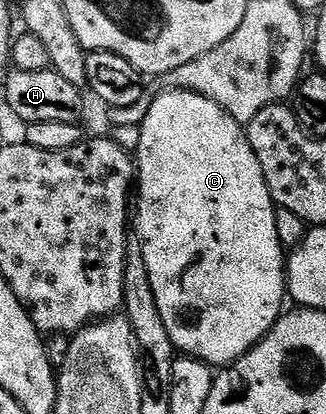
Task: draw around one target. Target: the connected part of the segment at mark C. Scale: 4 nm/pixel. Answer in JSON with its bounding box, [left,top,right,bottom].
[136,89,288,367]

